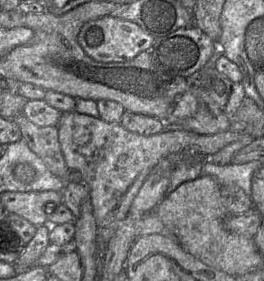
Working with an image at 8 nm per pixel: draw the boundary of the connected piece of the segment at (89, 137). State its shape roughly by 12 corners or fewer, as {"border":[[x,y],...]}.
{"border":[[77,111],[57,127],[89,189],[100,254],[153,168],[198,136]]}

